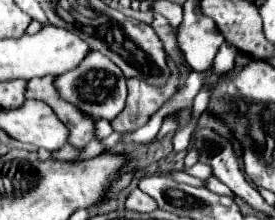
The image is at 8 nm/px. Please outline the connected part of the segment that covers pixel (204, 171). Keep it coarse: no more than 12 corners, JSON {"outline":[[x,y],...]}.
{"outline":[[197,162],[185,168],[191,176],[207,180],[213,176],[211,166]]}

